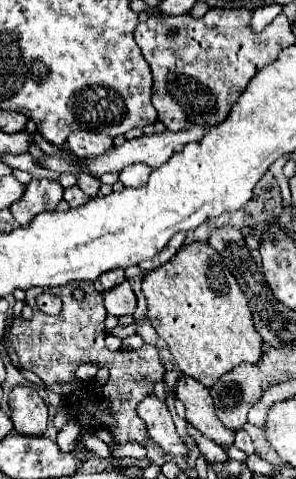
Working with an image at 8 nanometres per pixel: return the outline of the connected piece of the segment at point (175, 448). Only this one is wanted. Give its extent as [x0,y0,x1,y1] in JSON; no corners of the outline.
[136,393,188,455]

